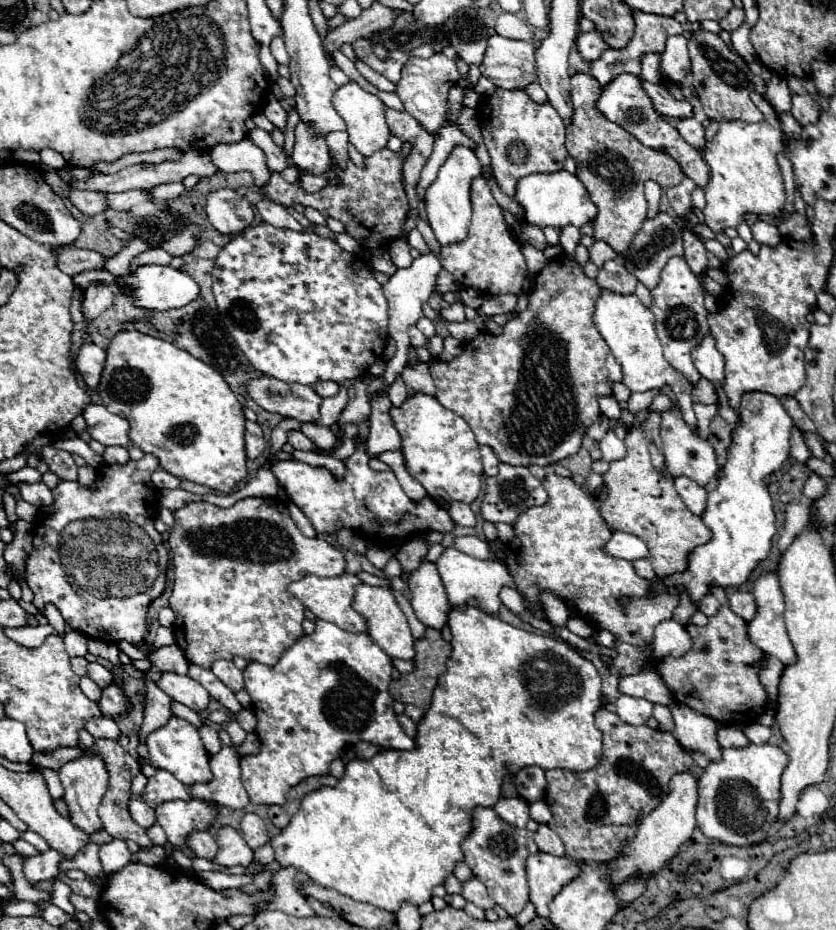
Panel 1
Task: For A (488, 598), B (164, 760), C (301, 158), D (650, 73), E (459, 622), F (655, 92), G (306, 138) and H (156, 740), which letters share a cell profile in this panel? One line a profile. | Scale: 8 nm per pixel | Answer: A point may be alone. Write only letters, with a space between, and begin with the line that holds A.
A
B H
C G
D
E
F

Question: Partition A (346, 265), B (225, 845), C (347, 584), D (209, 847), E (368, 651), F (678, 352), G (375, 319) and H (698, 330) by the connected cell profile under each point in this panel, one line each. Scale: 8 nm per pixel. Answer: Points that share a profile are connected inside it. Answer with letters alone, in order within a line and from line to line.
A G
B
C
D
E
F H

